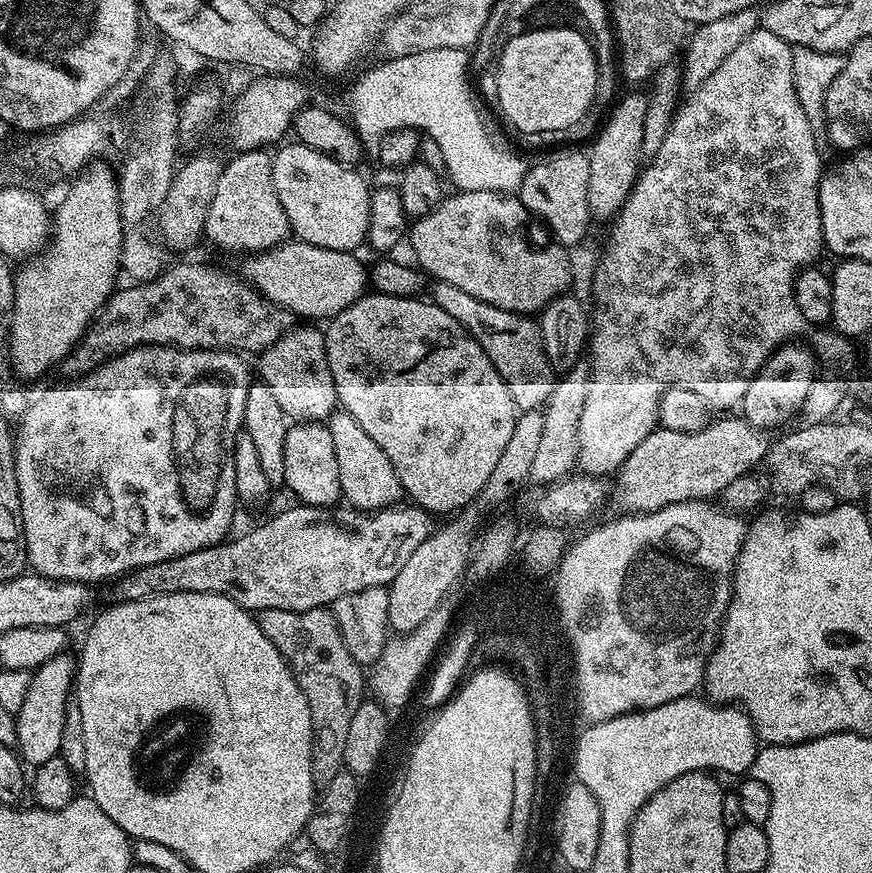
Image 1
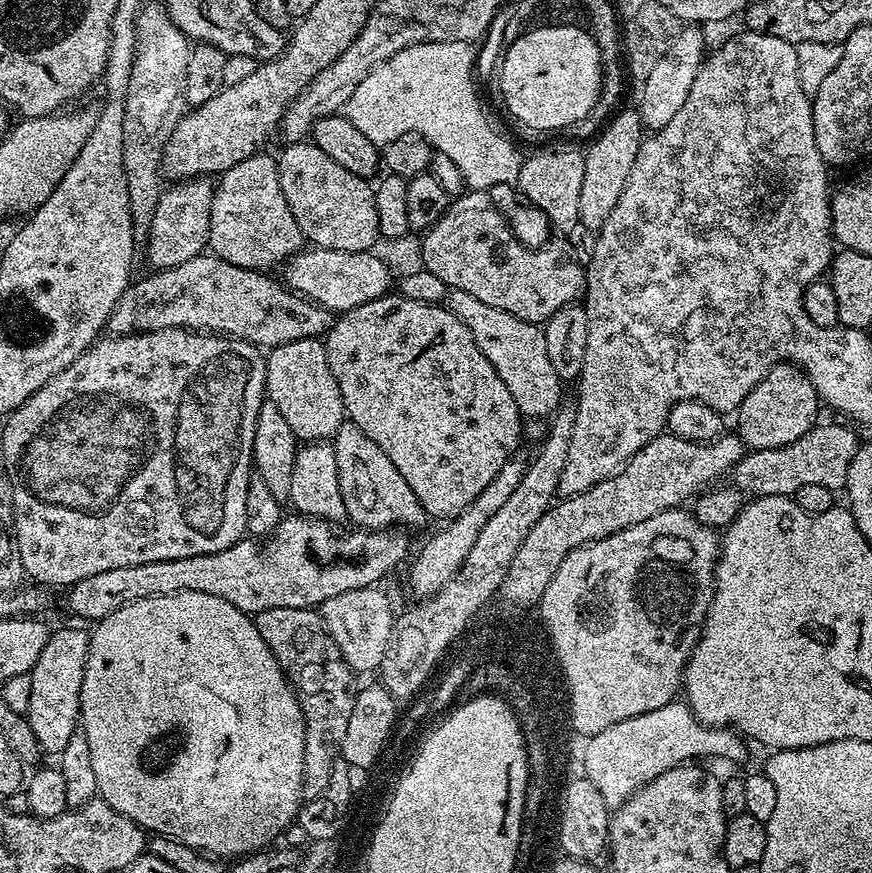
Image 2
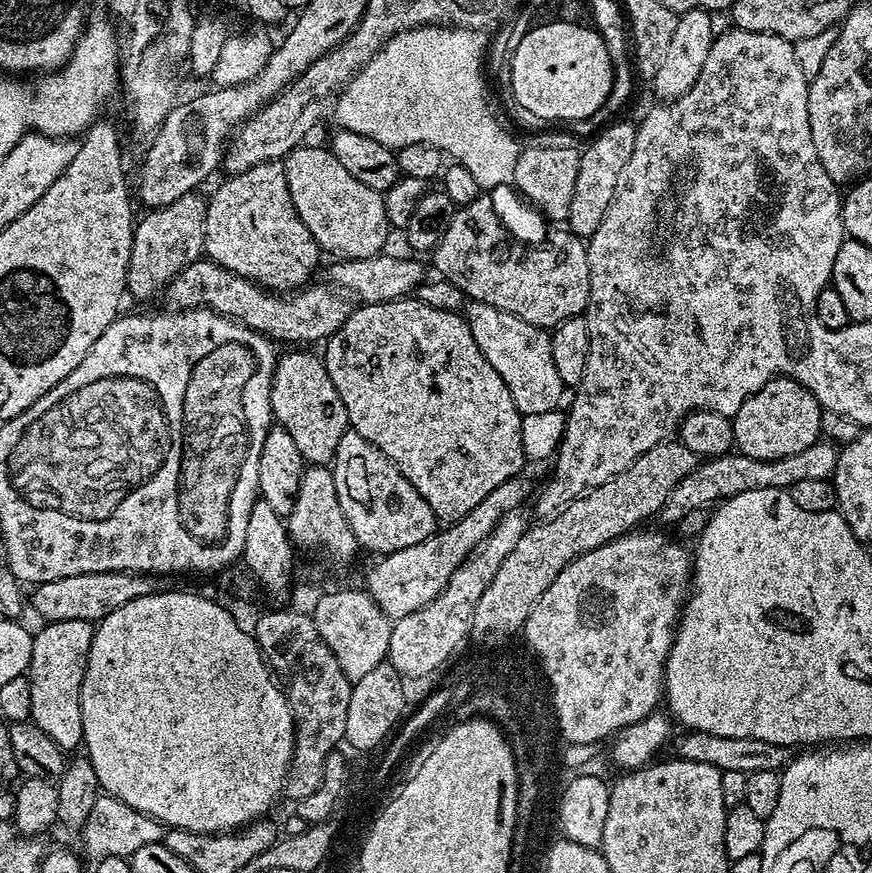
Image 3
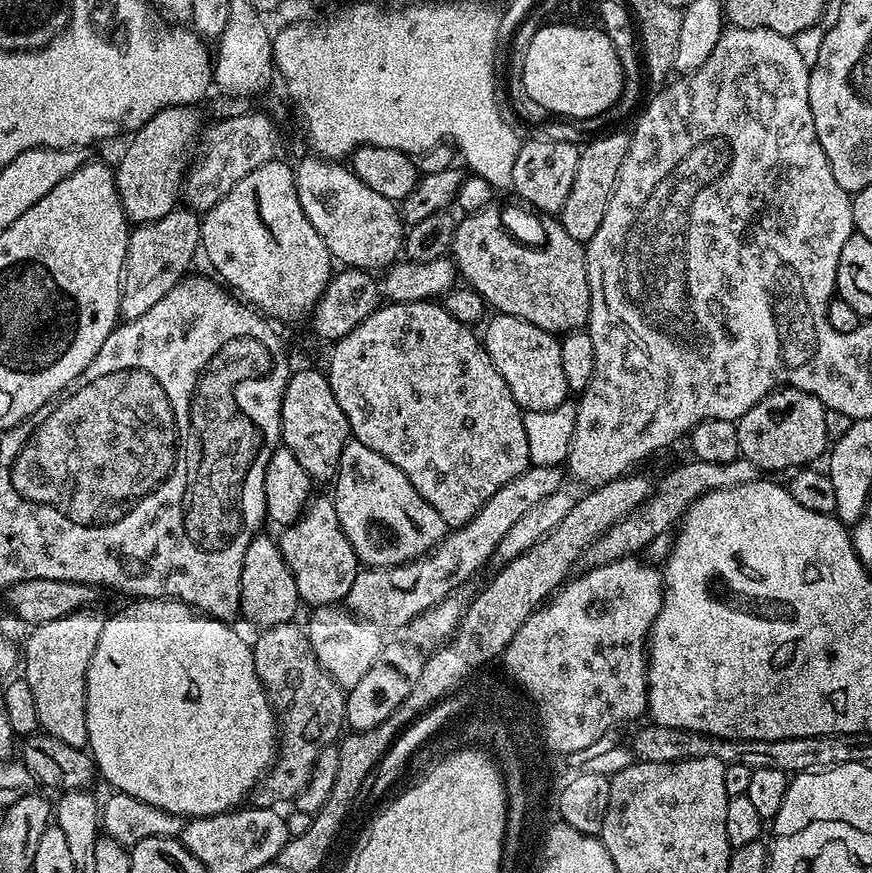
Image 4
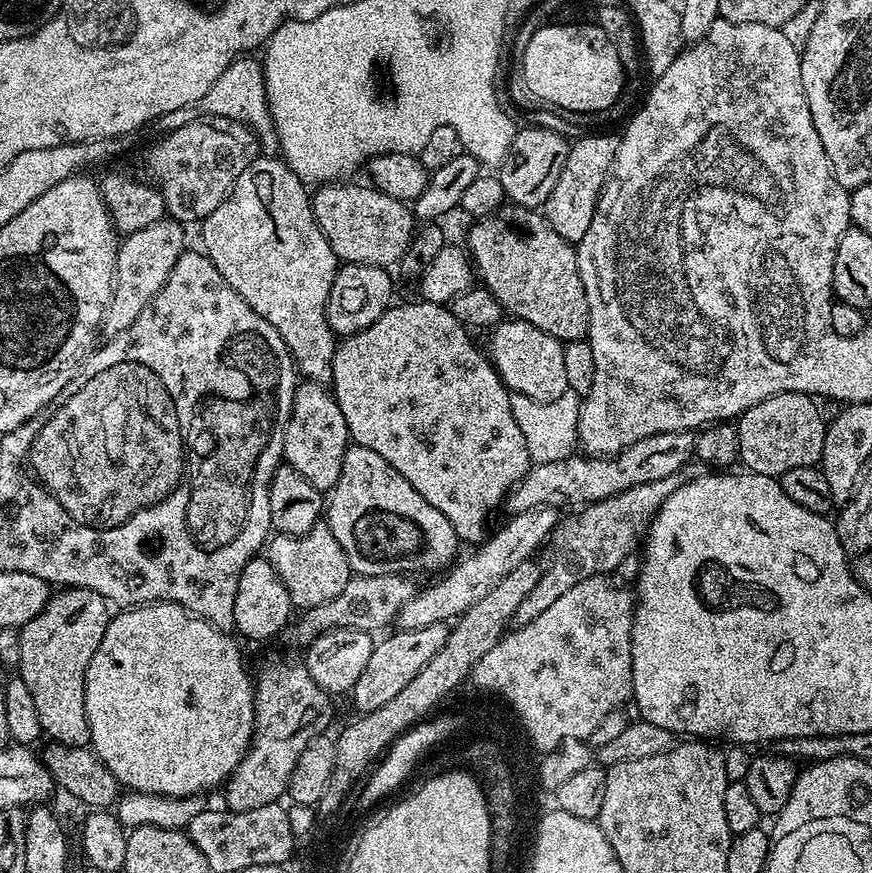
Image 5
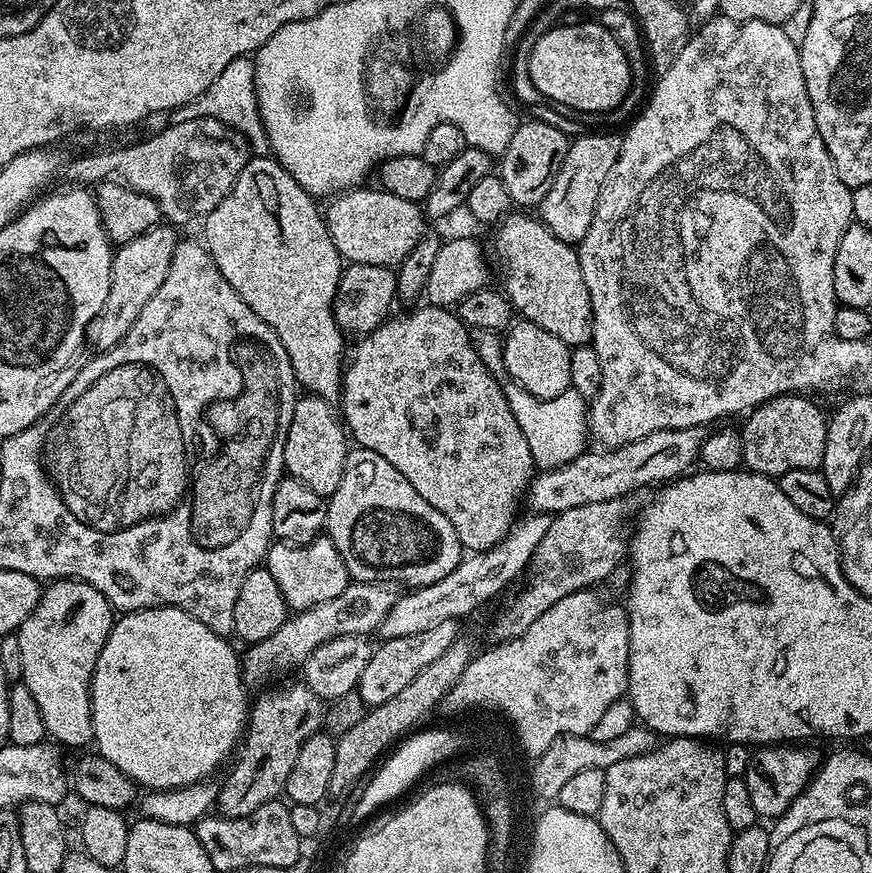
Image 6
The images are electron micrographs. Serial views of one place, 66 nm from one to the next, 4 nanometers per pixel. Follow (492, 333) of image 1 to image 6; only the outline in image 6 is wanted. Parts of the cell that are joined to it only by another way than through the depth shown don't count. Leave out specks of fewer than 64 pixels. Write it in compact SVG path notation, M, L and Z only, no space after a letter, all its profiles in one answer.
M520 318L508 329L502 343L504 345L504 369L507 375L512 375L509 377L521 388L537 396L539 400L553 400L558 398L558 394L571 389L572 349L558 338L554 338L550 330L542 330L542 326Z

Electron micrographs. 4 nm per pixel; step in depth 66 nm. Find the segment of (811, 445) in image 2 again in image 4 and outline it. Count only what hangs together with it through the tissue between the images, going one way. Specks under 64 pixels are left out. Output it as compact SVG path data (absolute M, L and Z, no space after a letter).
M688 458L685 464L680 464L677 468L672 468L658 483L653 487L651 496L647 500L635 508L630 514L626 514L614 526L610 526L610 530L606 530L602 535L596 539L592 544L589 544L588 549L584 552L582 560L588 568L596 568L600 564L609 564L614 560L620 560L624 556L640 554L647 544L652 544L668 527L671 529L673 525L679 521L680 517L684 515L684 511L694 503L698 497L707 492L714 490L726 490L730 486L742 486L742 482L750 482L757 479L758 470L749 460L743 458L735 460L734 462L702 462L695 458Z

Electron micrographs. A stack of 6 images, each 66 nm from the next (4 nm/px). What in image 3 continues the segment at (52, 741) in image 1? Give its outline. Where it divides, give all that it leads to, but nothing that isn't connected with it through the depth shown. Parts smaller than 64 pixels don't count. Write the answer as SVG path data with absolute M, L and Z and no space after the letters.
M53 620L43 627L40 633L37 631L33 635L33 656L26 673L28 681L32 683L31 723L37 724L42 734L50 734L60 749L79 749L84 742L80 691L88 665L94 624L90 620Z

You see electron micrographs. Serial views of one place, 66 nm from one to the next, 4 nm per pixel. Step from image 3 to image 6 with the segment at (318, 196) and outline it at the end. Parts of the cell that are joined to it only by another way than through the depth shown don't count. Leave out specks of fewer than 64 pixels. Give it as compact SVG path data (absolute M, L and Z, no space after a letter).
M361 187L359 190L349 190L343 194L337 195L335 199L331 201L332 204L328 208L326 208L326 223L328 226L328 233L330 234L330 238L334 242L334 246L339 250L341 257L348 264L373 264L374 266L382 266L383 268L389 266L399 266L403 260L410 254L410 250L414 250L416 246L418 246L419 242L426 235L426 229L424 229L424 224L426 225L426 212L423 207L417 201L407 200L406 198L398 198L394 194L390 194L389 192L383 190L375 190L376 192L371 192L370 189Z

